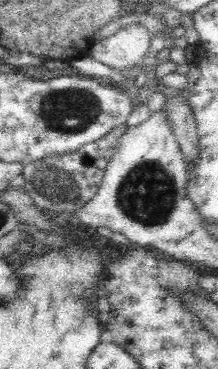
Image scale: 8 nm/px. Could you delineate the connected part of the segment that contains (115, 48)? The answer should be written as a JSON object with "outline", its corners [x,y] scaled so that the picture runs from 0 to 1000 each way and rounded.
{"outline":[[[610,65],[555,79],[514,98],[454,111],[427,108],[408,122],[404,146],[463,173],[500,179],[509,190],[560,198],[564,192],[606,190],[615,182],[638,187],[656,176],[656,163],[683,146],[683,130],[693,130],[693,89],[651,68]]]}

